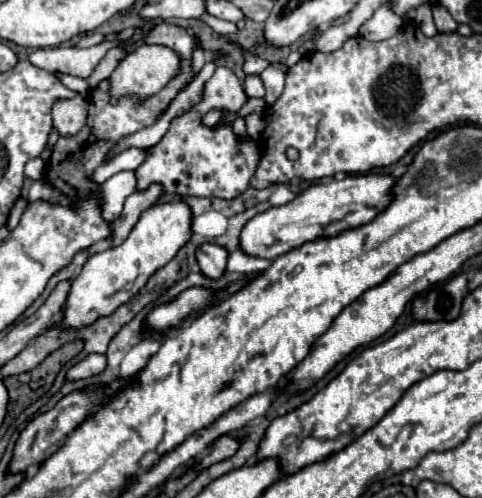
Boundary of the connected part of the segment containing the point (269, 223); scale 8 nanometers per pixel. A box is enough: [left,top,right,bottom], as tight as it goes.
[239,174,395,260]

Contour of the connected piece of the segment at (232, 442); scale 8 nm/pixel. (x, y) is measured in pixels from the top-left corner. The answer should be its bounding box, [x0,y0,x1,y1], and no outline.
[199,436,239,468]

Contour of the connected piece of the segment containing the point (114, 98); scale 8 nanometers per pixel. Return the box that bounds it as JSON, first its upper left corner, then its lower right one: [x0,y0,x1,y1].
[109,44,181,102]

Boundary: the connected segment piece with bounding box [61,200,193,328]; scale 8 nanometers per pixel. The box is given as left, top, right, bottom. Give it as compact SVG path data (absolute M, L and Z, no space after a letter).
M185 200L163 202L145 210L139 222L133 226L129 238L121 246L97 252L85 262L81 274L73 280L61 326L89 326L97 318L113 314L117 306L133 298L145 286L147 278L155 270L171 262L179 248L191 238L191 218L191 208Z

